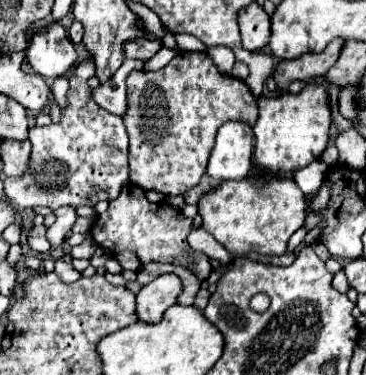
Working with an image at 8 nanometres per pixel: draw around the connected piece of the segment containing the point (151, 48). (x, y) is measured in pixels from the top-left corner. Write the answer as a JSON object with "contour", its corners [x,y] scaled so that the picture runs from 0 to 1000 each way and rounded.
{"contour":[[[366,101],[366,107],[350,107],[350,112],[339,112],[339,144],[344,144],[344,155],[366,155],[366,160],[410,160],[426,139],[432,139],[432,128],[437,128],[443,117],[432,112],[432,107],[421,107],[421,101]]]}

